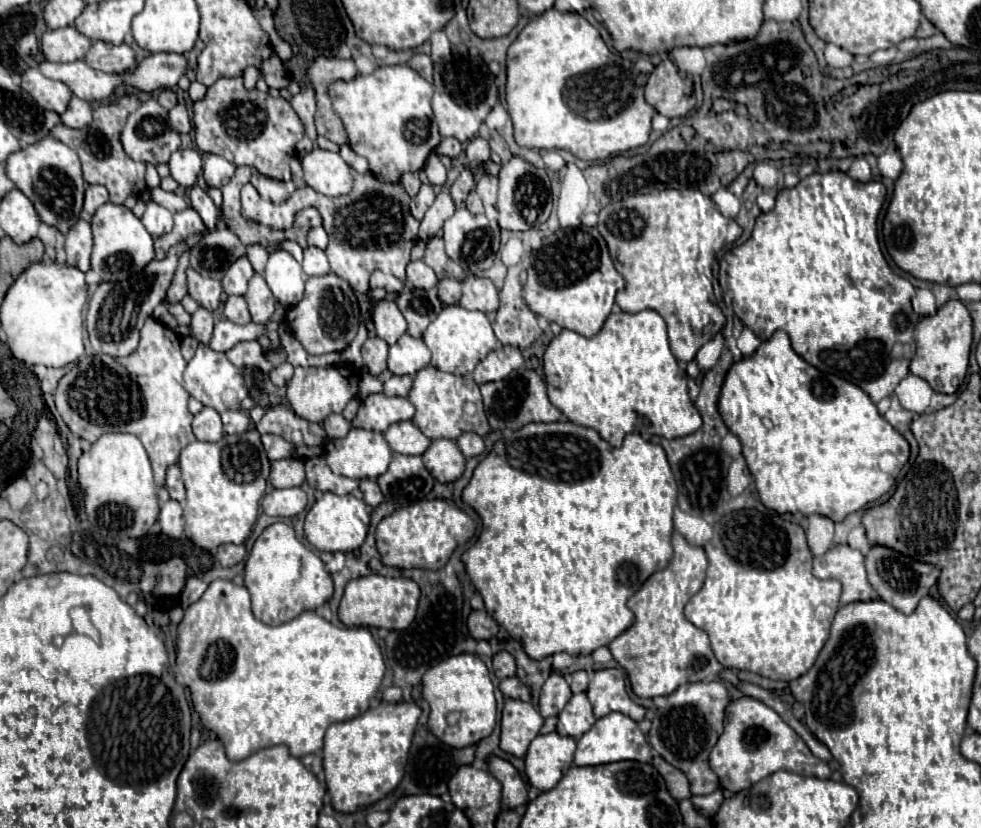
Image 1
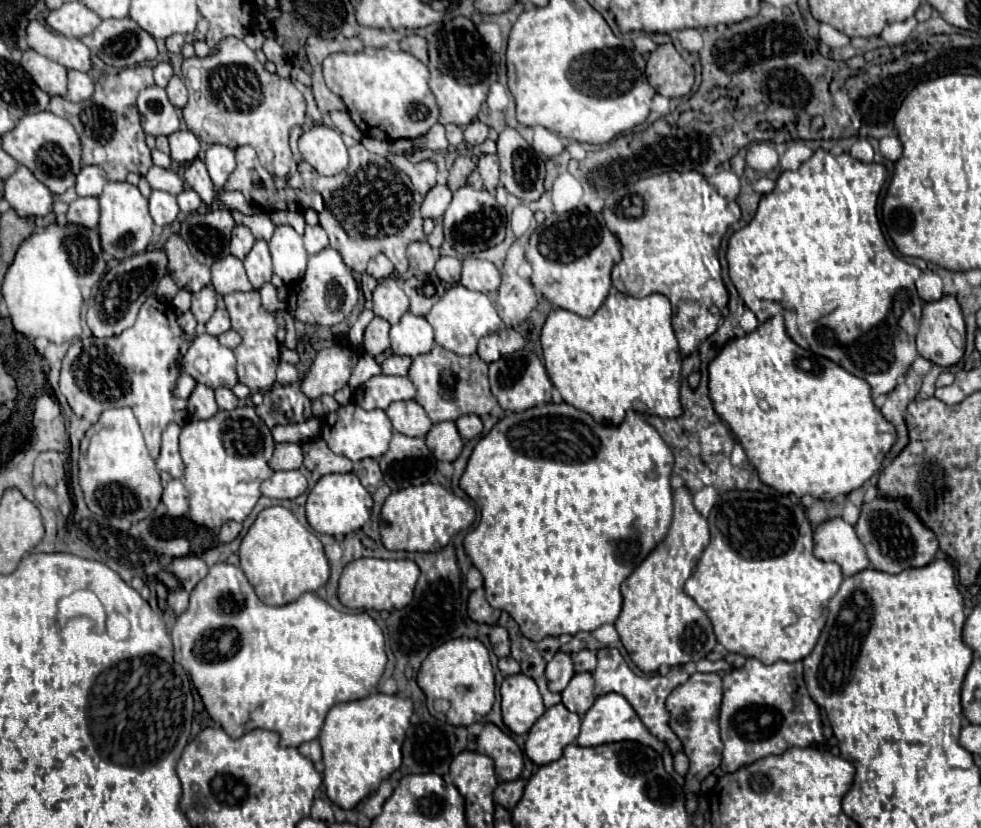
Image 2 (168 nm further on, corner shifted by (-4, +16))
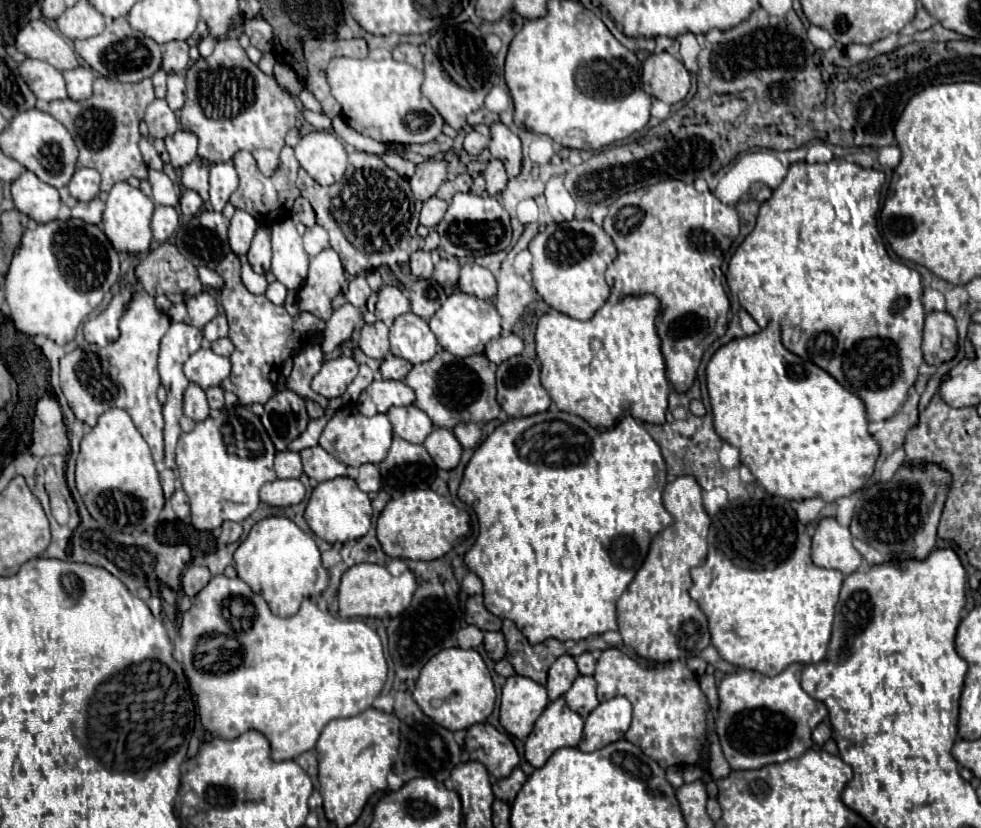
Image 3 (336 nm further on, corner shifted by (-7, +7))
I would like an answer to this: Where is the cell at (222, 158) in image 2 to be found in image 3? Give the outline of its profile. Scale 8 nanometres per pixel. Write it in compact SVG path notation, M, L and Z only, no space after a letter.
M216 163L210 167L210 203L214 211L222 211L228 203L228 197L238 187L238 175L234 165L228 163Z

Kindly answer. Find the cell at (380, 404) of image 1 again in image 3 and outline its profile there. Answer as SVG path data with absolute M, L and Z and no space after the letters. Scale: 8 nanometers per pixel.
M378 379L372 381L360 394L357 409L371 417L376 413L386 413L394 405L412 405L414 399L414 391L404 381Z

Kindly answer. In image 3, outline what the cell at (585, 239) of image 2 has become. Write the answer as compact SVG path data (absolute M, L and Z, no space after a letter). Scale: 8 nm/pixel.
M574 219L560 225L550 223L530 241L528 249L532 253L534 287L546 305L574 319L592 319L592 315L606 303L610 287L604 281L604 271L618 253L600 225L590 219Z

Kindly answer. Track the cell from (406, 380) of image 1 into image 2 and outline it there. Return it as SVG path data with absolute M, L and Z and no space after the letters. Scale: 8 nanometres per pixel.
M393 354L381 364L381 368L383 368L383 374L387 374L387 376L407 376L407 372L411 368L411 362L413 360L409 356Z

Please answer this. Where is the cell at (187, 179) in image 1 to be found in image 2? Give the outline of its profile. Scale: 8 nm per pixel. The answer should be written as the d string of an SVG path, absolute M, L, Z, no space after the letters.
M179 130L169 136L169 146L171 146L171 158L179 164L189 164L199 156L201 142L199 138L189 132L189 130Z

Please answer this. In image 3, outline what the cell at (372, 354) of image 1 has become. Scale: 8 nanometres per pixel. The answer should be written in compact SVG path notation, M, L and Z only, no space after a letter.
M376 321L372 325L364 325L358 341L360 349L372 357L372 359L382 359L390 353L390 343L388 343L388 327L382 321Z

